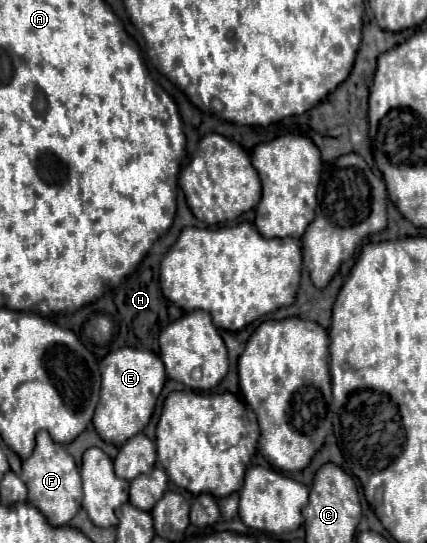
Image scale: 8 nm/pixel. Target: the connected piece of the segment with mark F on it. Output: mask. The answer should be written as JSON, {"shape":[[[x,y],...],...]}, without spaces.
{"shape":[[[38,432],[36,448],[30,458],[22,462],[22,482],[28,488],[28,502],[34,504],[54,526],[68,524],[82,504],[82,480],[74,458],[66,448],[50,438],[48,432]]]}

